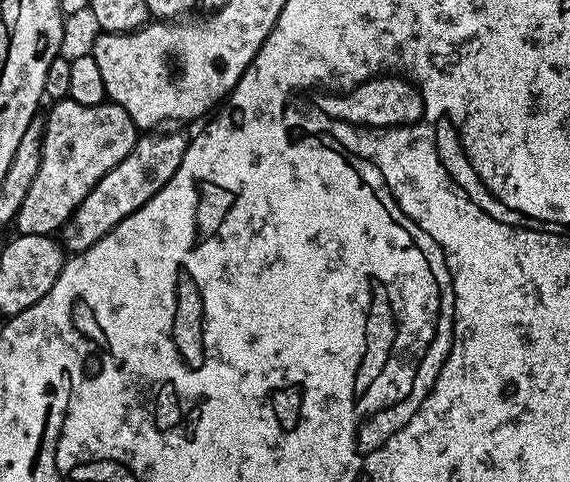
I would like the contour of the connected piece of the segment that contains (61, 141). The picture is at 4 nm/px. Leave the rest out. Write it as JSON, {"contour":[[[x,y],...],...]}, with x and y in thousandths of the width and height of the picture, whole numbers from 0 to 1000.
{"contour":[[[100,207],[88,220],[93,222],[79,245],[68,357],[61,357],[61,376],[30,442],[30,485],[98,488],[153,398],[225,324],[244,284],[240,261],[212,220],[147,220],[126,207]]]}

